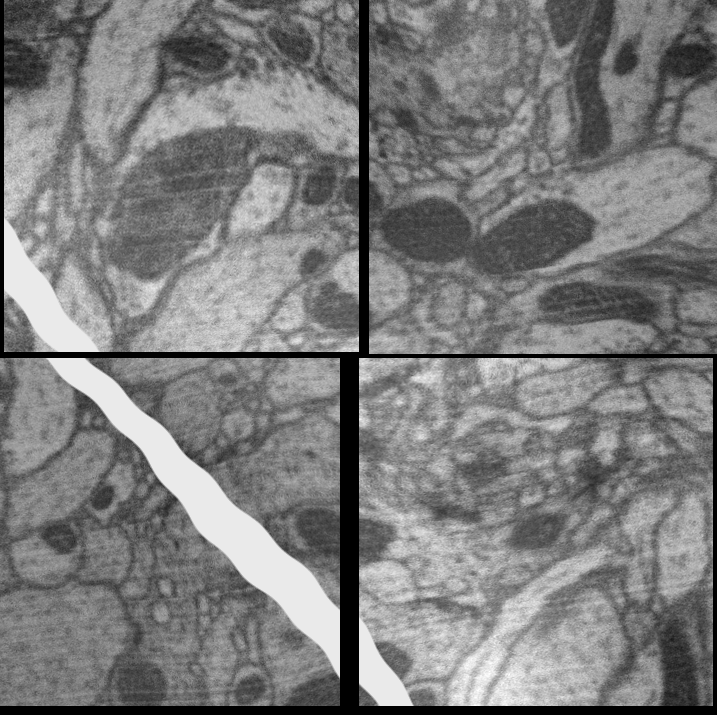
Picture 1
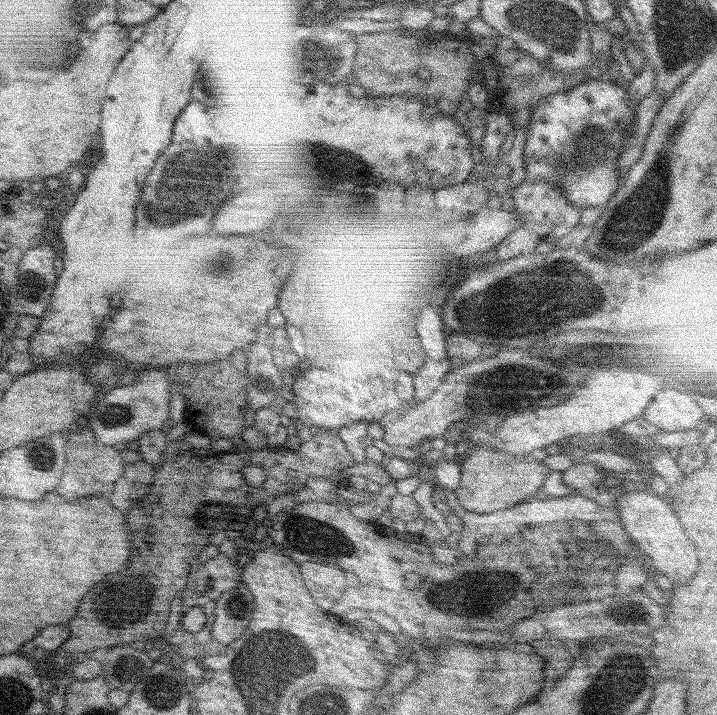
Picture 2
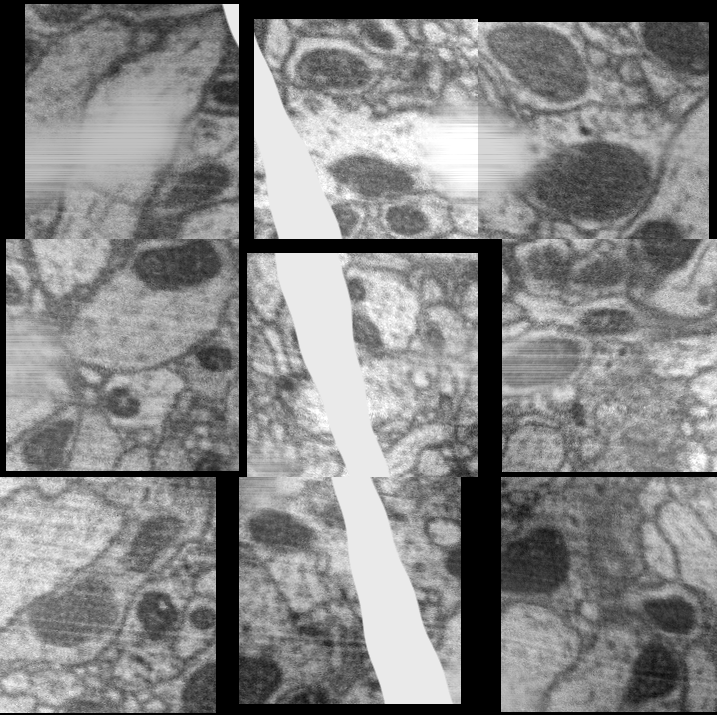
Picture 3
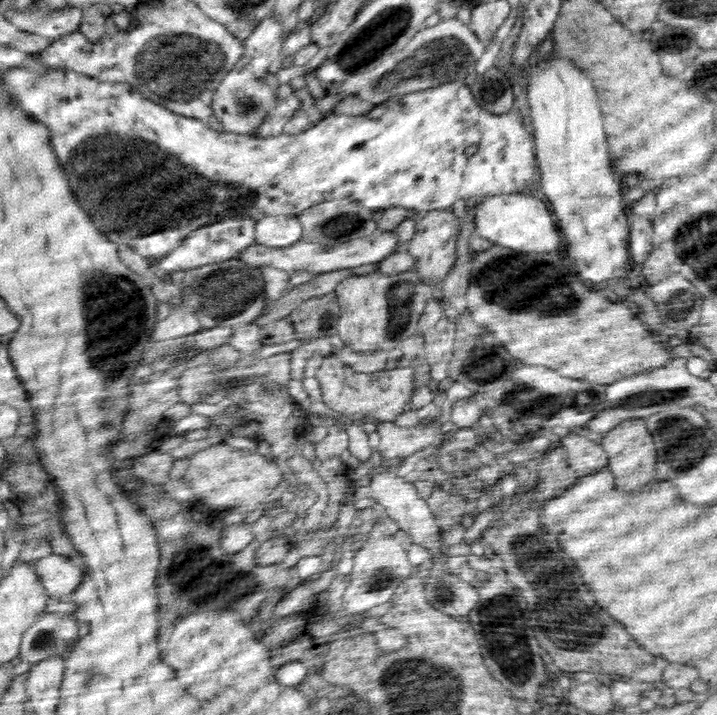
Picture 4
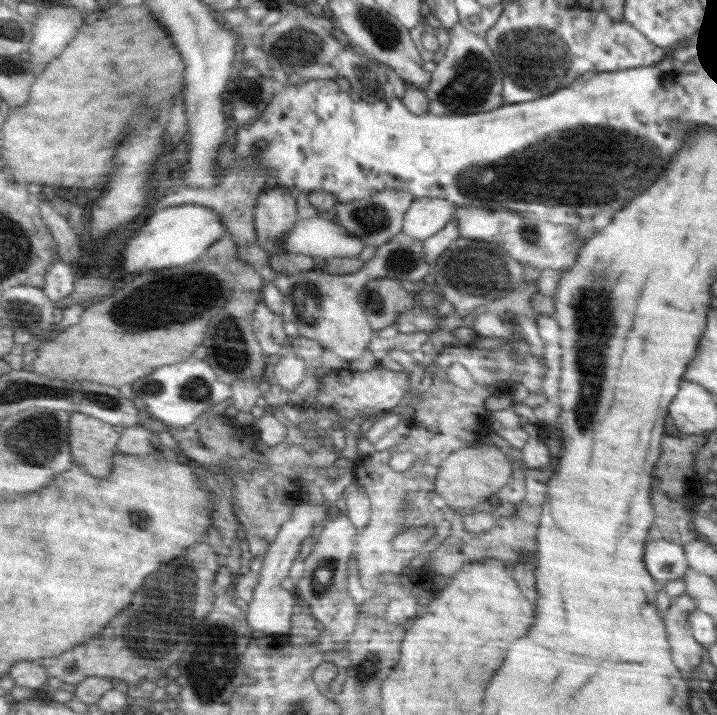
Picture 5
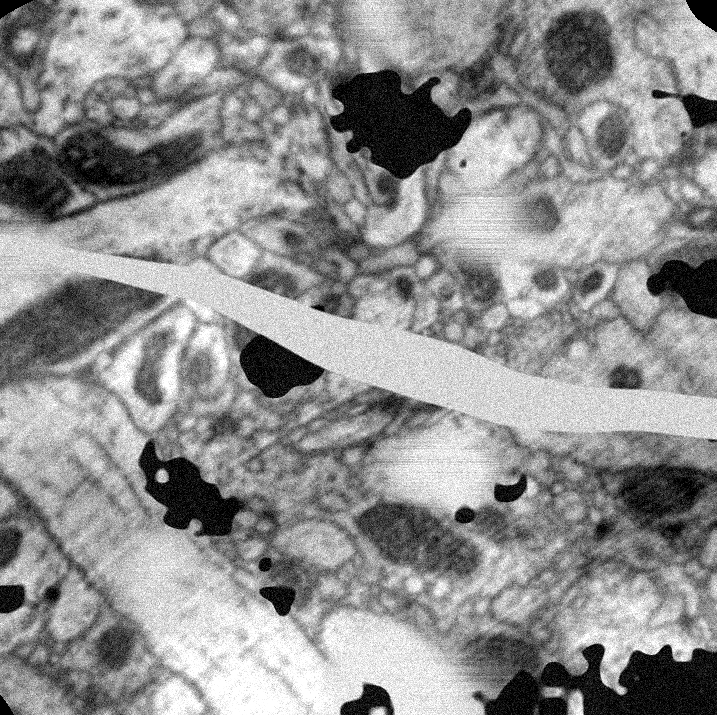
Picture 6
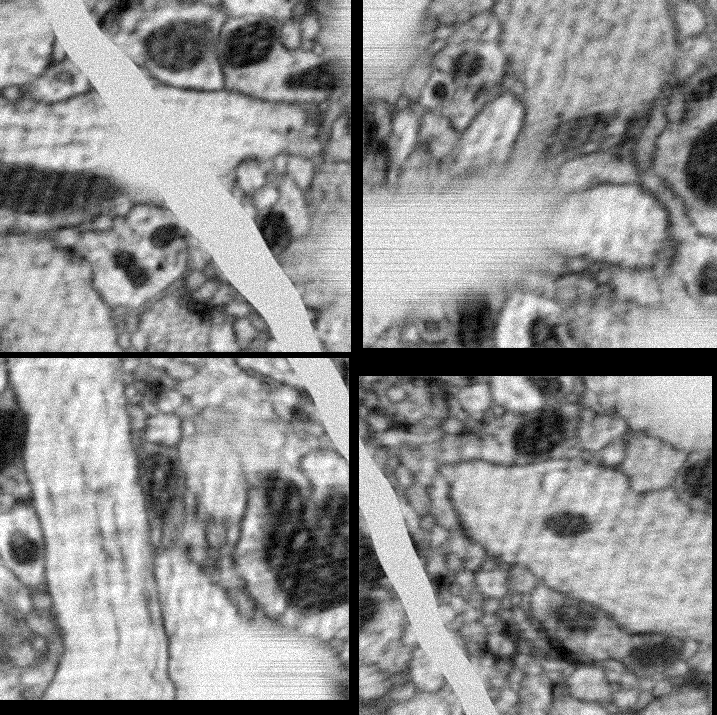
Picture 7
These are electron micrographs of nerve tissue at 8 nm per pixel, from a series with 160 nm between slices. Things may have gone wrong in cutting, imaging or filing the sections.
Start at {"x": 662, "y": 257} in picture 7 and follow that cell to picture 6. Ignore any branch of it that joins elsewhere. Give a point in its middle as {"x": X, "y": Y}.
{"x": 488, "y": 150}

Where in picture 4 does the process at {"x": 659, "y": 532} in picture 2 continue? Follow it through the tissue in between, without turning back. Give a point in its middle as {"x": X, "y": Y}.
{"x": 22, "y": 596}

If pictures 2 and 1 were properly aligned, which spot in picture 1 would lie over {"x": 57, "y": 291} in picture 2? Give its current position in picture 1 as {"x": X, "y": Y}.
{"x": 20, "y": 385}

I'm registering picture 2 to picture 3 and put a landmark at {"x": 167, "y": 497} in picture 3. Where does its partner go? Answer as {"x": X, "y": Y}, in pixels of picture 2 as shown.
{"x": 208, "y": 492}

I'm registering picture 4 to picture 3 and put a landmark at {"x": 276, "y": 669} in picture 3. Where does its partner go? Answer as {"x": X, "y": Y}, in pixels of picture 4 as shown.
{"x": 383, "y": 659}

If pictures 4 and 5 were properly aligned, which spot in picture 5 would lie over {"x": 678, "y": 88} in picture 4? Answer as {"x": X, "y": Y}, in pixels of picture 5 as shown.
{"x": 9, "y": 108}

